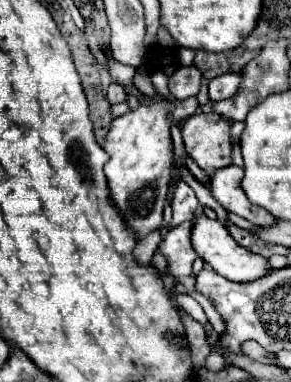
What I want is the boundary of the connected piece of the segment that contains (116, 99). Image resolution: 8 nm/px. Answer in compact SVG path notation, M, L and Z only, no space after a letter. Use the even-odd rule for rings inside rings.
M111 82L111 86L107 88L107 100L111 104L119 104L119 102L127 102L127 92L123 90L123 86Z

